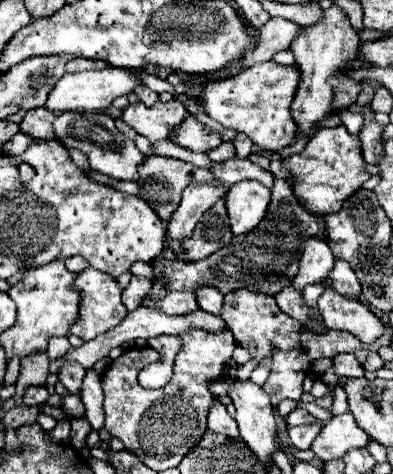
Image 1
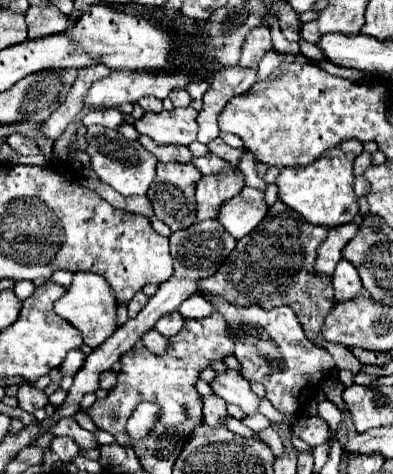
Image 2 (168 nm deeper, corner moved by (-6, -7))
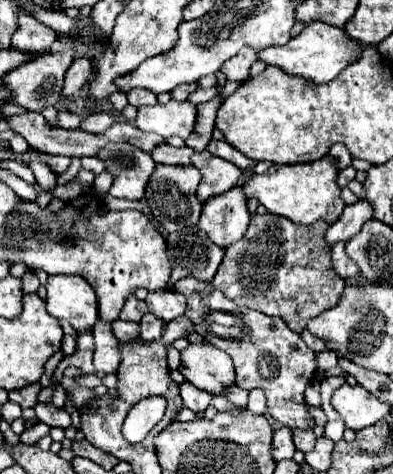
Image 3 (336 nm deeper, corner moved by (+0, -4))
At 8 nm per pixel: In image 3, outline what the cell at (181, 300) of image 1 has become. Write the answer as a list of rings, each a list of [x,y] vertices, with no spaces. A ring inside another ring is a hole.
[[[145,314],[139,322],[139,328],[141,328],[141,338],[143,340],[157,340],[157,336],[161,336],[161,330],[163,330],[165,322],[155,318],[153,314]]]

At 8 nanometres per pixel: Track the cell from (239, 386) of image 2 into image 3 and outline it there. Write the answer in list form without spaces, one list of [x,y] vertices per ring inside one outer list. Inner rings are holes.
[[[189,344],[181,350],[179,372],[199,390],[221,394],[225,384],[235,382],[231,358],[213,344]]]

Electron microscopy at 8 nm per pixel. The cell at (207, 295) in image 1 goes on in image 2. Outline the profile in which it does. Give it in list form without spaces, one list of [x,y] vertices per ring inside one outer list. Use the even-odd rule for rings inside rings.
[[[195,293],[187,301],[183,301],[183,305],[179,307],[179,313],[185,319],[201,319],[215,313],[215,305],[209,299],[205,299],[201,293]]]

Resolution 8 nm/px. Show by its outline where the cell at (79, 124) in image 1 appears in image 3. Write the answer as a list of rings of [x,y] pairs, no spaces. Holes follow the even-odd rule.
[[[119,142],[107,144],[97,156],[113,174],[113,186],[109,190],[113,198],[141,200],[145,196],[147,180],[155,168],[155,162],[147,152],[141,152],[127,142]]]

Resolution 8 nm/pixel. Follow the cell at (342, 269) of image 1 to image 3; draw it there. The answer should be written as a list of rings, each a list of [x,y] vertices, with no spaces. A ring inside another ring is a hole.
[[[337,242],[333,246],[333,266],[335,266],[335,272],[345,280],[353,278],[359,272],[357,264],[353,264],[353,260],[349,260],[349,256],[345,254],[345,242]]]

